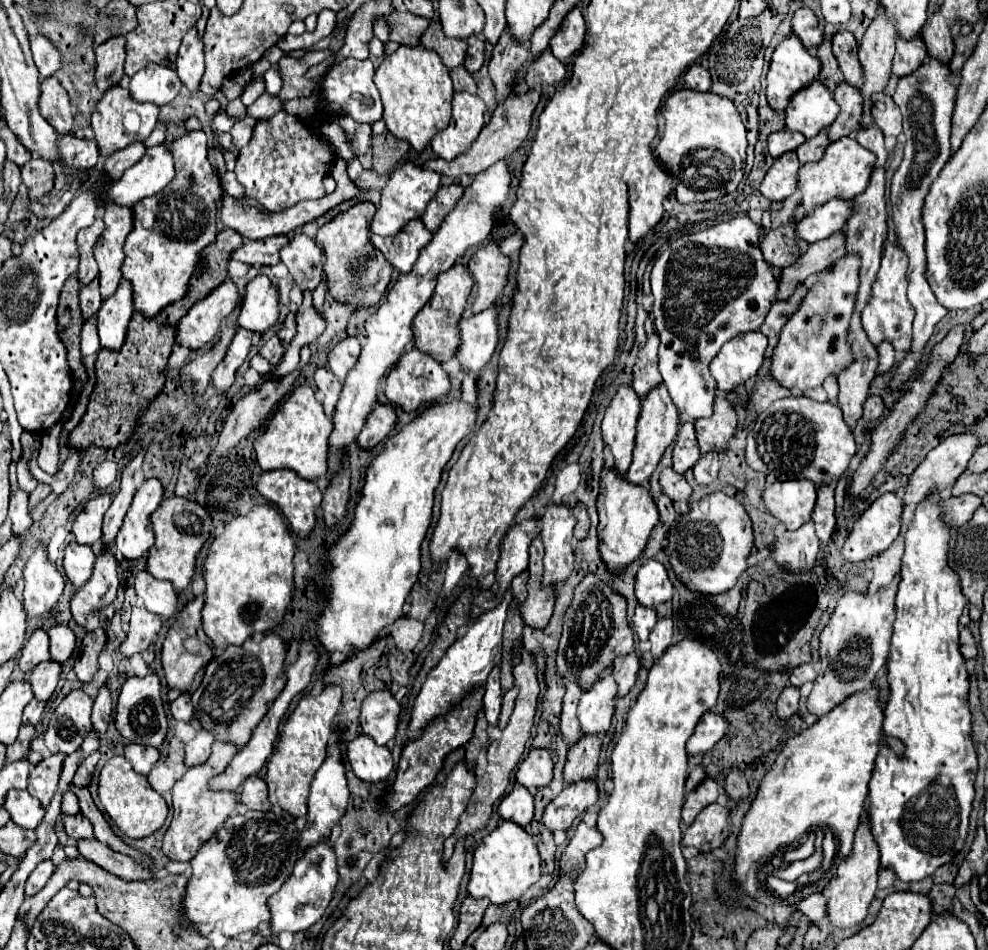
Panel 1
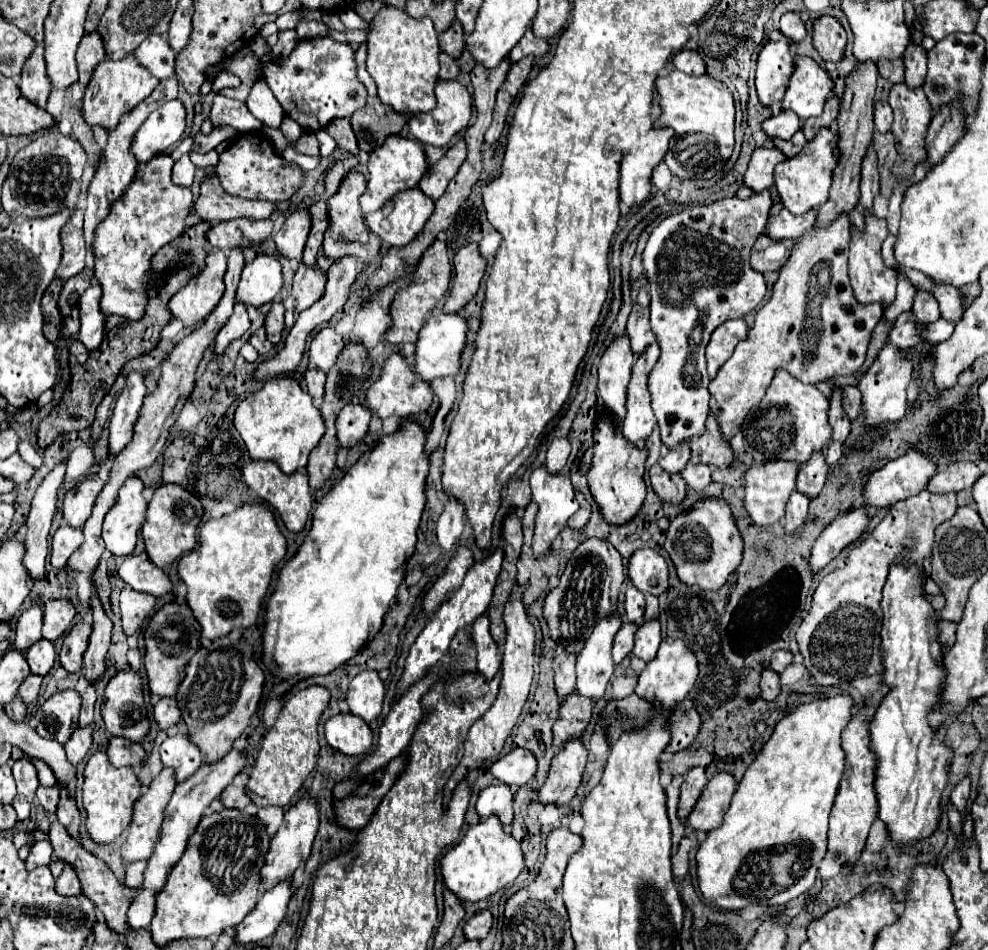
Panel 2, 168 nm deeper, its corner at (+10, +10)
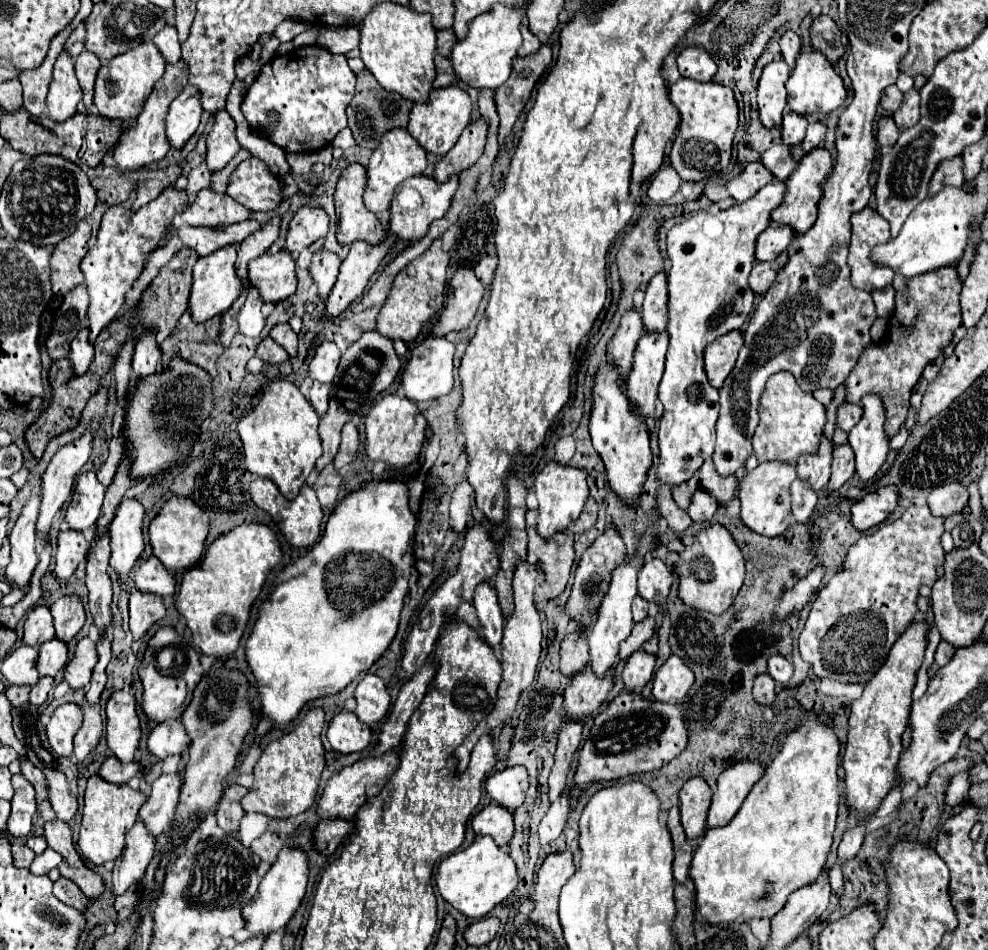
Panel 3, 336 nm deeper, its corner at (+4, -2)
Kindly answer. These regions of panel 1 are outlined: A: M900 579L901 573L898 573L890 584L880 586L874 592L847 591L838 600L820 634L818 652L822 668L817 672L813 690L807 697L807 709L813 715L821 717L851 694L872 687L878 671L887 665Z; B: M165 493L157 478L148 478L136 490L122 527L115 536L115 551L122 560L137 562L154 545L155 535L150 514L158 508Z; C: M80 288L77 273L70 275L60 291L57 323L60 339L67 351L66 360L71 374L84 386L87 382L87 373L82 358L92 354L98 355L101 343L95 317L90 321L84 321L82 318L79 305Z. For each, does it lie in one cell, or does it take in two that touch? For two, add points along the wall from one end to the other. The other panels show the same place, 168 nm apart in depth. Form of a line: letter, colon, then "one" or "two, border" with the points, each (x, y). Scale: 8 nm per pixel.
A: one
B: one
C: two, border (85, 321), (80, 330), (79, 345), (79, 351), (83, 356)

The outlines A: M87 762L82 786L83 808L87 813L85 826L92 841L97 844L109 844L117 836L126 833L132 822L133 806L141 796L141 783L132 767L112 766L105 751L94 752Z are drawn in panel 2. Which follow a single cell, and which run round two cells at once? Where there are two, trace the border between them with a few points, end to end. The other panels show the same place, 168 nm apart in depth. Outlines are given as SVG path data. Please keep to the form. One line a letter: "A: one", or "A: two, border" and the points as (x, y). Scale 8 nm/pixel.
A: one

